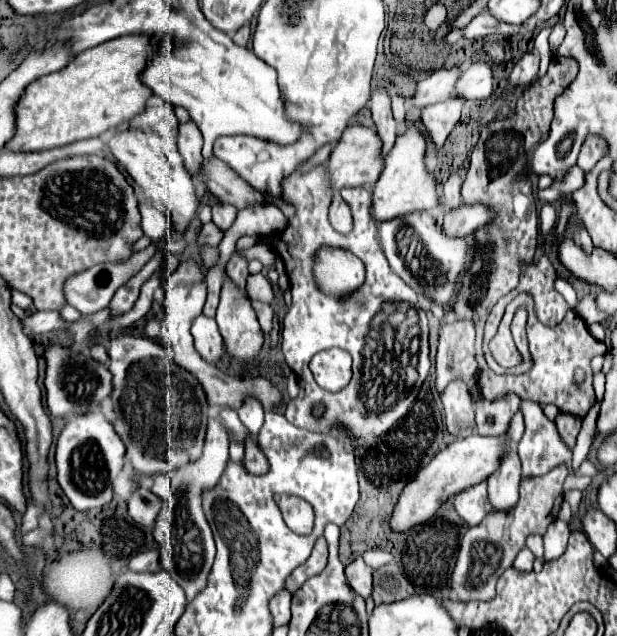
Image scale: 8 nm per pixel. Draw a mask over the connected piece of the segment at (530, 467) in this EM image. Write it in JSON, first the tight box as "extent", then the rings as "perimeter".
{"extent":[517,401,599,479],"perimeter":[[[521,401],[521,413],[525,417],[525,435],[523,439],[519,441],[517,445],[517,455],[521,459],[521,465],[523,465],[523,479],[527,477],[539,477],[539,475],[547,475],[553,467],[561,467],[565,465],[567,471],[571,475],[585,475],[593,477],[599,470],[597,465],[590,460],[586,459],[577,471],[573,471],[571,467],[571,457],[573,457],[573,451],[569,447],[565,447],[559,431],[557,431],[557,425],[553,421],[549,421],[541,409],[541,405],[533,403],[533,401]]]}

